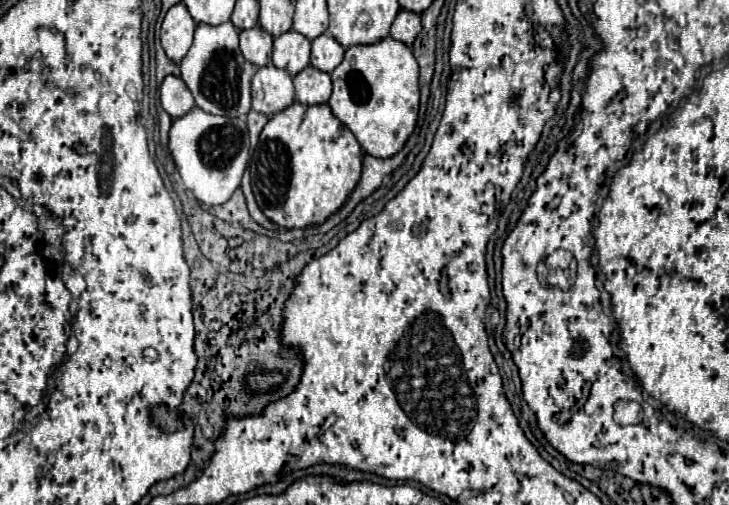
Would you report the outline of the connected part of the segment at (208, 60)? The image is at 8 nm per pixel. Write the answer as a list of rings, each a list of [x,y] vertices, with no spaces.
[[[230,21],[216,27],[198,25],[194,43],[188,55],[180,61],[180,73],[196,99],[196,107],[200,107],[202,111],[234,119],[248,115],[248,111],[252,109],[250,83],[256,67],[252,67],[252,63],[242,57],[238,49],[238,31],[236,27],[232,27]]]

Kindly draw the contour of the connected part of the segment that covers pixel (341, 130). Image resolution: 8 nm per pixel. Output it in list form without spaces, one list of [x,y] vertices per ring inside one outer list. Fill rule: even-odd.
[[[300,103],[290,105],[278,115],[270,117],[260,133],[260,141],[250,159],[252,191],[262,213],[284,229],[306,229],[312,225],[322,225],[330,215],[334,215],[350,197],[362,175],[364,151],[352,131],[340,123],[328,105],[304,107]]]

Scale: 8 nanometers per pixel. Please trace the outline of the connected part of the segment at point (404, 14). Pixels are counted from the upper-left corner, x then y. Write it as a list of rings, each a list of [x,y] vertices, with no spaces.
[[[400,9],[392,29],[390,29],[390,35],[396,39],[396,41],[402,41],[404,45],[412,47],[414,39],[418,37],[420,33],[420,15],[412,15],[410,11],[404,11]]]

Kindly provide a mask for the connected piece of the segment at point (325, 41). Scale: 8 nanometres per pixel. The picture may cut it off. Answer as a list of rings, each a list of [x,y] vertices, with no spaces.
[[[320,35],[312,41],[312,57],[310,57],[310,65],[318,71],[324,73],[332,73],[344,59],[344,47],[340,47],[340,43],[336,43],[336,39],[332,39],[330,35]]]

